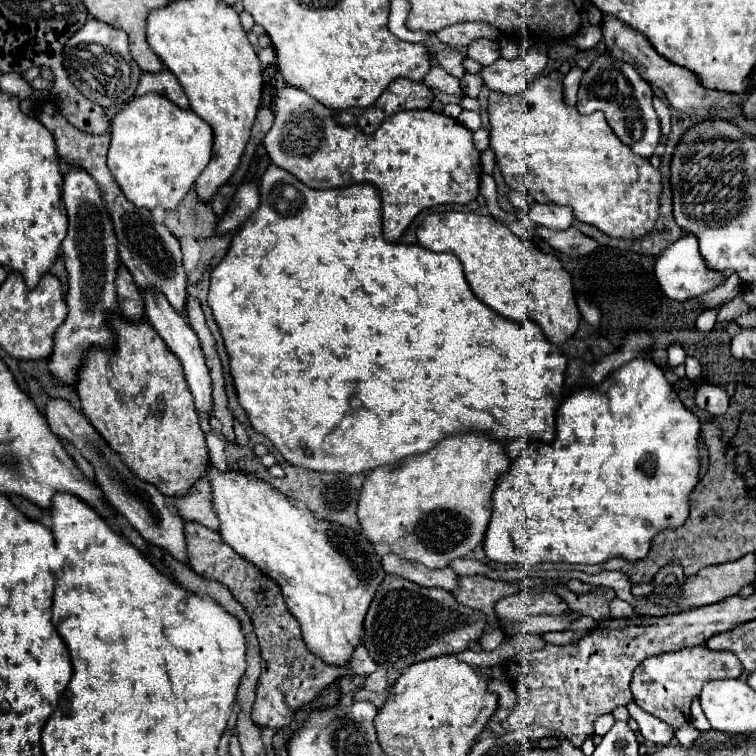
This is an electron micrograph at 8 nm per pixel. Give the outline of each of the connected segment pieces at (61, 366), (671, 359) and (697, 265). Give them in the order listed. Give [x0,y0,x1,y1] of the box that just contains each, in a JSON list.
[[50,168,118,384],[668,346,686,370],[654,234,726,302]]

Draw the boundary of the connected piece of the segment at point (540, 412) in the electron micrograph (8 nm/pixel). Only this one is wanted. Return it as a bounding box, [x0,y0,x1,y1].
[208,164,566,474]

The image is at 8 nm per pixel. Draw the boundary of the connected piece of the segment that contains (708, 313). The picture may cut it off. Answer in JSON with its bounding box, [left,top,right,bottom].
[696,304,722,332]

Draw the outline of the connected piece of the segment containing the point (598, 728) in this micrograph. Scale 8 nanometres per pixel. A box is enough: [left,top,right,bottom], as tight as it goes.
[594,714,614,736]

